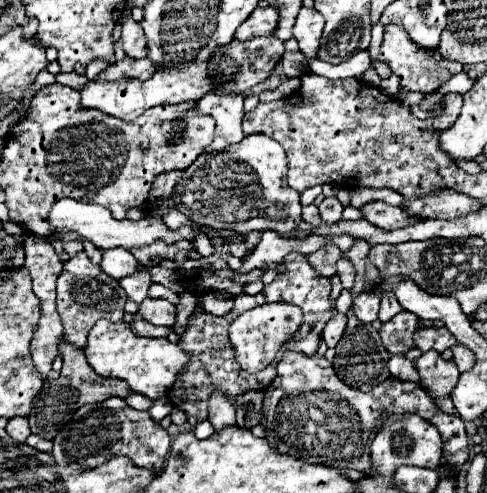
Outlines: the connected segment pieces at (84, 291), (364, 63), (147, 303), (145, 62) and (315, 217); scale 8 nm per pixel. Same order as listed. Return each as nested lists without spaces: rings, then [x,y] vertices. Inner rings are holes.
[[[84,252],[76,254],[64,264],[62,274],[56,282],[58,292],[58,314],[64,324],[64,336],[72,340],[78,348],[84,348],[84,340],[92,326],[100,320],[122,320],[124,316],[124,304],[126,304],[126,292],[120,288],[116,280],[112,280],[108,274],[104,274],[98,266],[94,266]]]
[[[360,50],[360,52],[356,52],[356,56],[340,62],[340,64],[310,60],[310,70],[316,72],[318,76],[326,76],[326,78],[350,78],[350,76],[356,78],[356,76],[362,76],[368,70],[368,66],[370,66],[368,50]]]
[[[146,298],[140,304],[138,314],[156,326],[170,326],[172,328],[174,320],[176,320],[174,304],[170,304],[168,300],[162,300],[162,298]]]
[[[124,58],[120,62],[114,62],[104,72],[100,72],[96,76],[96,82],[118,82],[118,80],[126,80],[126,78],[146,80],[148,76],[152,76],[152,70],[156,70],[156,68],[148,58],[142,58],[142,60]]]
[[[314,204],[302,208],[302,220],[304,220],[304,224],[308,224],[308,226],[318,226],[318,224],[322,222],[322,220],[320,220],[320,214],[318,214],[318,208],[316,208]]]

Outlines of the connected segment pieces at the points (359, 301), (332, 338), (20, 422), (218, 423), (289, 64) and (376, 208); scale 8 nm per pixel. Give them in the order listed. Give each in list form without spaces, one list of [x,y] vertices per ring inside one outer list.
[[[362,292],[354,300],[354,314],[362,322],[374,322],[378,318],[378,306],[380,306],[380,296],[374,292]]]
[[[336,312],[336,314],[328,320],[328,324],[326,324],[324,332],[322,332],[322,336],[324,336],[324,340],[326,340],[328,348],[332,348],[332,346],[336,346],[336,344],[338,344],[338,340],[340,340],[340,336],[342,336],[344,328],[346,328],[346,314]]]
[[[10,418],[6,424],[6,432],[16,440],[16,442],[24,442],[30,434],[30,426],[26,418]]]
[[[214,390],[212,396],[208,398],[208,420],[212,422],[212,426],[216,430],[220,430],[228,424],[236,424],[232,400],[228,396],[224,396],[224,392],[220,392],[220,390]]]
[[[298,50],[298,52],[286,52],[282,56],[282,68],[286,76],[302,76],[306,74],[308,68],[308,58]]]
[[[370,202],[362,208],[362,214],[364,218],[382,228],[382,230],[396,230],[396,228],[406,228],[406,226],[412,226],[416,222],[420,222],[422,218],[418,216],[412,216],[408,214],[404,208],[396,208],[396,206],[390,206],[390,204],[384,204],[384,202]]]

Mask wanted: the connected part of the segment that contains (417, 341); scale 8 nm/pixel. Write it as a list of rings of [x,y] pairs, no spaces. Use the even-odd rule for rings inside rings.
[[[420,326],[416,332],[414,332],[414,346],[420,348],[422,352],[428,352],[428,350],[436,350],[436,352],[444,352],[448,350],[450,346],[458,344],[456,338],[448,332],[448,328],[434,328],[434,326]]]

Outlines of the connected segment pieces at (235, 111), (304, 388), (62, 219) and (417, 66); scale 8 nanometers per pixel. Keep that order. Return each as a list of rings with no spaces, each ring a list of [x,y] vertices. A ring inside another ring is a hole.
[[[210,92],[194,102],[194,112],[208,114],[216,120],[216,134],[212,144],[220,144],[220,150],[244,138],[242,100],[244,96],[220,96],[218,92]]]
[[[286,350],[278,362],[278,374],[272,382],[278,386],[268,388],[262,404],[262,426],[266,430],[266,440],[276,452],[290,454],[298,460],[310,464],[322,464],[332,468],[352,468],[358,472],[370,470],[370,436],[382,424],[384,416],[416,412],[428,422],[438,426],[444,440],[442,462],[450,464],[454,470],[468,458],[468,440],[464,422],[458,416],[440,412],[434,400],[416,382],[404,382],[388,376],[382,384],[370,392],[360,392],[348,388],[334,374],[332,364],[322,354],[304,354],[296,350]]]
[[[62,198],[58,200],[50,214],[48,214],[48,224],[52,226],[52,234],[48,238],[58,238],[58,236],[66,236],[68,232],[74,232],[80,236],[80,240],[90,240],[94,246],[98,246],[100,250],[108,250],[114,246],[122,246],[122,248],[140,248],[146,244],[152,244],[156,240],[164,240],[168,244],[178,242],[182,238],[194,240],[194,232],[184,226],[180,230],[170,230],[162,220],[156,220],[154,216],[144,216],[142,220],[134,222],[134,220],[116,220],[106,208],[96,206],[96,204],[86,204],[80,200],[72,200],[72,198]]]
[[[386,26],[380,60],[388,62],[392,72],[398,76],[400,86],[404,86],[406,90],[416,90],[416,92],[434,92],[442,82],[446,82],[452,74],[456,74],[464,68],[460,62],[442,58],[442,54],[438,50],[420,48],[418,44],[414,44],[410,40],[408,32],[404,32],[404,28],[400,28],[400,26]]]

